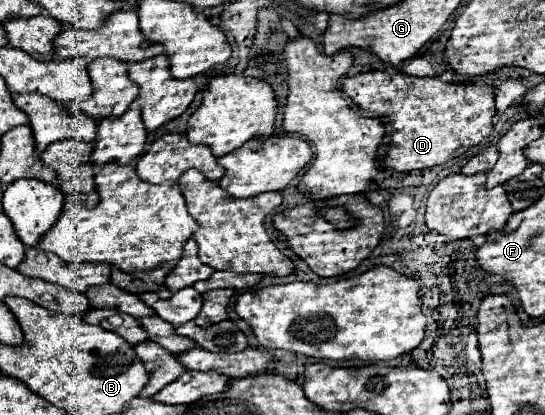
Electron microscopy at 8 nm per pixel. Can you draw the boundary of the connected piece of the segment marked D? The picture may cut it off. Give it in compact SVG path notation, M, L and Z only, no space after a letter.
M366 71L346 77L342 91L360 111L374 113L386 123L390 143L384 165L394 171L426 169L460 157L490 135L492 117L496 115L492 85L482 89L476 85L444 83L438 76L410 77L404 73Z

